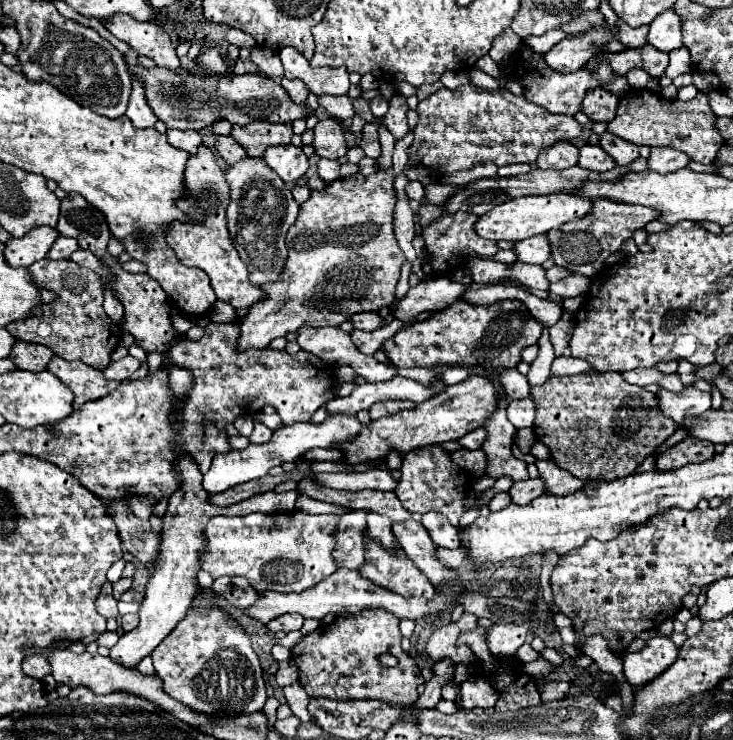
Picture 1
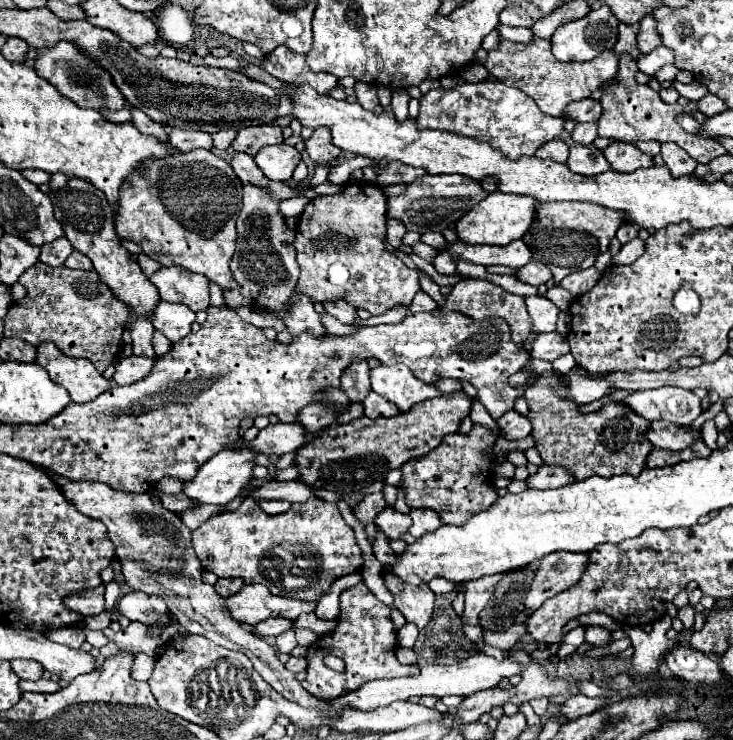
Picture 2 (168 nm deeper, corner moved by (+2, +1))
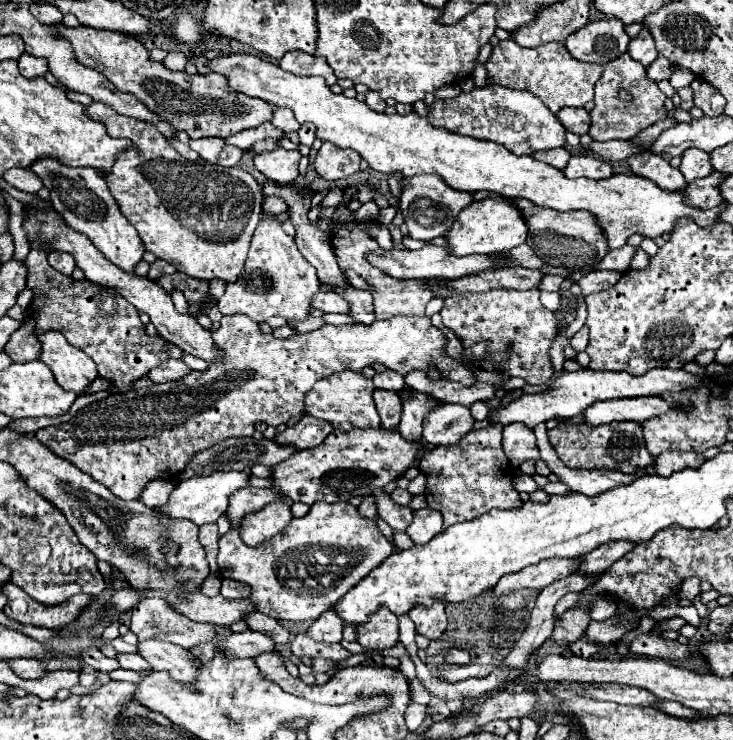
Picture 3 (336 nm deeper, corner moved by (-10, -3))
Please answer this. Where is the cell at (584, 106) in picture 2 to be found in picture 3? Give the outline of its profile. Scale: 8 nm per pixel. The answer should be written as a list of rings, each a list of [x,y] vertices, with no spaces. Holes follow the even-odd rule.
[[[562,108],[558,114],[558,120],[564,124],[568,132],[574,134],[588,134],[590,128],[590,114],[586,108]]]

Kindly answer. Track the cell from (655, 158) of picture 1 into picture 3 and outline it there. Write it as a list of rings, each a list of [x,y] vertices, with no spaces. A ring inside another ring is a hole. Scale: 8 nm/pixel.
[[[690,148],[690,150],[686,150],[684,156],[682,156],[680,172],[684,174],[686,182],[690,182],[690,180],[706,178],[708,174],[714,172],[714,168],[712,168],[710,156],[708,156],[706,152],[700,152],[698,148]]]

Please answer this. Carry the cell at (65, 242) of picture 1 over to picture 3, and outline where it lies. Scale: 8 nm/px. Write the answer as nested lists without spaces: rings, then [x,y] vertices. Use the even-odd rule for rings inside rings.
[[[48,252],[48,262],[52,268],[56,268],[66,276],[70,276],[76,268],[76,262],[72,256],[68,256],[68,252]]]

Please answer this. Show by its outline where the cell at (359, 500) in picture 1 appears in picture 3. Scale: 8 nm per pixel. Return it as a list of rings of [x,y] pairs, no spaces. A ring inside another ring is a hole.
[[[244,488],[240,492],[234,492],[230,496],[230,506],[226,510],[226,516],[230,518],[232,522],[232,528],[236,528],[240,524],[240,520],[248,514],[248,512],[258,512],[260,508],[264,508],[266,504],[270,502],[276,502],[276,500],[288,500],[282,492],[276,492],[274,488],[266,490],[266,488]]]

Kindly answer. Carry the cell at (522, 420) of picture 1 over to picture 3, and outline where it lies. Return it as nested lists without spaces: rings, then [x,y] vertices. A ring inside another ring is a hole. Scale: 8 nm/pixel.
[[[524,424],[504,426],[502,446],[512,466],[520,466],[524,460],[538,460],[536,436],[530,428],[524,428]]]

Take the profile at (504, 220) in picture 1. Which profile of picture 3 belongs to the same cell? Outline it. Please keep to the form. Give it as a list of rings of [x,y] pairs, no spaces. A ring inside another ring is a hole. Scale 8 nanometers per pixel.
[[[496,196],[472,202],[468,208],[464,208],[464,212],[460,212],[460,216],[456,218],[456,224],[452,224],[450,232],[446,232],[444,236],[448,238],[448,246],[456,256],[494,254],[508,252],[524,244],[528,236],[528,224],[512,200]]]

